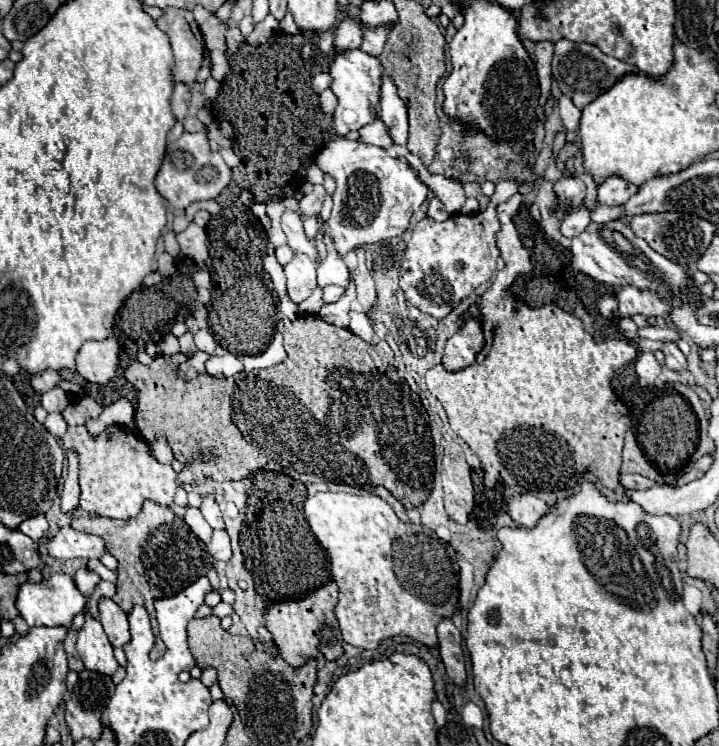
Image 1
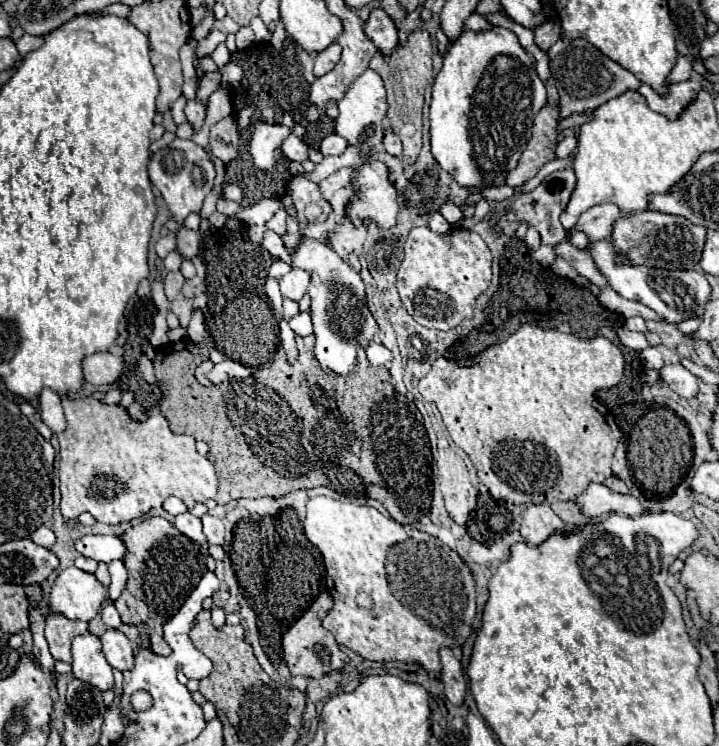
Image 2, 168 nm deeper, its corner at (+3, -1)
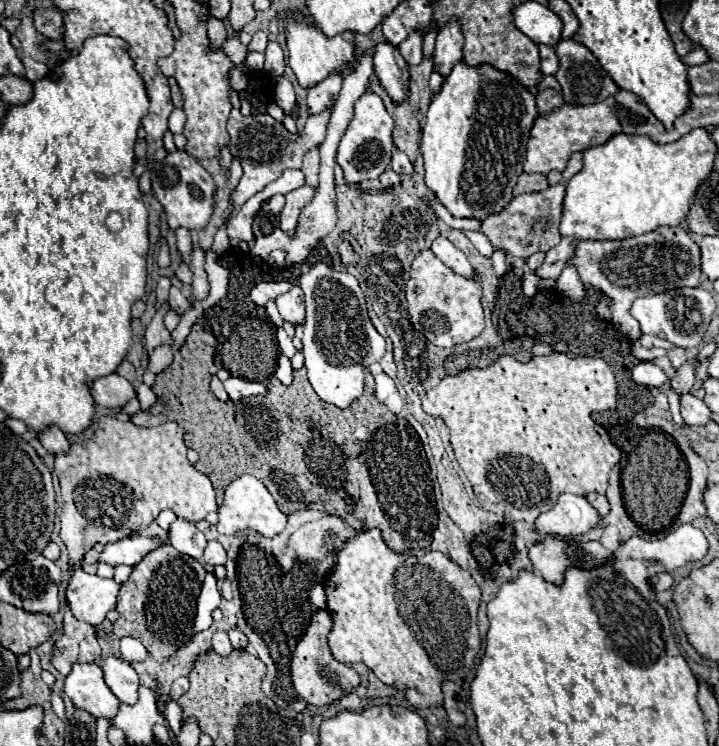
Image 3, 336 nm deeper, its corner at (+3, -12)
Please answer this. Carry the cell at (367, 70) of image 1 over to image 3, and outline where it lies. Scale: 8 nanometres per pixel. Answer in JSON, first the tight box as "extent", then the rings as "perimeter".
{"extent":[338,90,396,182],"perimeter":[[[370,90],[356,102],[354,108],[356,108],[354,118],[338,146],[338,164],[342,166],[344,178],[348,182],[374,180],[390,166],[390,158],[392,158],[392,150],[394,150],[392,130],[396,124],[394,124],[392,116],[386,112],[382,98]]]}

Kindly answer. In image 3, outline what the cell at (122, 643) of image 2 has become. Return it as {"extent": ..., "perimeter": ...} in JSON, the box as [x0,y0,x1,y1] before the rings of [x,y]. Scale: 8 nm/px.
{"extent":[102,656,138,704],"perimeter":[[[110,656],[106,658],[102,670],[108,688],[122,704],[134,704],[138,700],[138,674],[130,664]]]}

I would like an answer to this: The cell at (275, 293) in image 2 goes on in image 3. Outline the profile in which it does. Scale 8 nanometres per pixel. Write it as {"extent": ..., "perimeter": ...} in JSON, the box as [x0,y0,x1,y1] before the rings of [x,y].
{"extent":[276,327,296,359],"perimeter":[[[283,327],[276,329],[276,335],[280,352],[291,359],[296,353],[292,339],[287,335]]]}

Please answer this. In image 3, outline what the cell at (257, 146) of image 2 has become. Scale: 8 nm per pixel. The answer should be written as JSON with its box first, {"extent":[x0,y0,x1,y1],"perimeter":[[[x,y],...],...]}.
{"extent":[212,110,332,254],"perimeter":[[[232,110],[230,118],[228,118],[228,134],[230,134],[230,154],[234,160],[240,162],[244,174],[238,182],[238,186],[232,190],[230,194],[230,202],[232,202],[232,212],[230,216],[224,220],[224,224],[218,228],[216,236],[214,236],[214,242],[212,242],[212,250],[216,254],[224,254],[226,250],[230,250],[230,238],[226,234],[226,226],[228,226],[228,220],[234,218],[242,204],[254,196],[256,192],[260,192],[266,184],[278,180],[282,176],[284,170],[288,168],[302,168],[302,158],[308,150],[312,148],[318,148],[326,136],[326,126],[328,126],[328,118],[330,118],[330,112],[332,110],[326,110],[318,116],[310,116],[306,120],[306,128],[302,132],[296,132],[296,134],[290,134],[290,132],[284,132],[284,124],[274,120],[270,114],[256,114],[256,116],[242,116],[240,110]]]}

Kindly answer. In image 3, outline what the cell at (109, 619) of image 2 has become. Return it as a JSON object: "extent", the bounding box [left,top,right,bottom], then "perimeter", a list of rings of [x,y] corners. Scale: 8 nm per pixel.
{"extent":[120,638,148,664],"perimeter":[[[120,638],[120,658],[128,664],[136,664],[148,658],[148,650],[137,639]]]}

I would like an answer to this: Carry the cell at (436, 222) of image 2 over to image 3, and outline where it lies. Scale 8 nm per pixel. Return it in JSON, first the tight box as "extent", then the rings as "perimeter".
{"extent":[430,238,474,278],"perimeter":[[[436,238],[434,240],[434,244],[432,244],[432,248],[430,248],[452,272],[456,272],[456,274],[460,274],[460,276],[464,276],[464,278],[470,278],[472,274],[474,274],[474,268],[470,266],[470,262],[466,260],[466,256],[450,242],[450,240],[446,240],[446,238]]]}

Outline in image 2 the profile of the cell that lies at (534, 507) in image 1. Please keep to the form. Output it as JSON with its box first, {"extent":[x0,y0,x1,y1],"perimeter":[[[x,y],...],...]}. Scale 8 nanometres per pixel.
{"extent":[520,505,570,545],"perimeter":[[[528,505],[522,521],[520,521],[520,535],[530,545],[540,545],[550,537],[550,533],[562,531],[570,533],[570,529],[558,519],[558,515],[550,509],[550,505]]]}

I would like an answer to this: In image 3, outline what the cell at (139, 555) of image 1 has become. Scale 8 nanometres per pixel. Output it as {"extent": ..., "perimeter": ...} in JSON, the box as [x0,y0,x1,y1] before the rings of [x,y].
{"extent":[112,544,206,662],"perimeter":[[[170,544],[156,548],[154,552],[144,556],[140,564],[134,566],[130,578],[120,588],[116,604],[120,618],[112,628],[114,634],[118,638],[122,636],[138,638],[158,662],[170,660],[172,654],[184,644],[188,644],[190,638],[194,636],[192,626],[196,616],[196,600],[204,576],[206,570],[198,560],[182,556]]]}

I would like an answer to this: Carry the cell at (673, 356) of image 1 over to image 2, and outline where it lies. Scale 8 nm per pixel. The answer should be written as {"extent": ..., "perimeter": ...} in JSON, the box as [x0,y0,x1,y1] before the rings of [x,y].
{"extent":[660,363,698,399],"perimeter":[[[676,363],[676,365],[664,365],[662,369],[660,369],[660,377],[678,393],[678,395],[682,395],[682,397],[686,397],[686,399],[690,399],[690,397],[694,397],[696,393],[698,393],[698,379],[684,367],[684,365],[680,365],[680,363]]]}

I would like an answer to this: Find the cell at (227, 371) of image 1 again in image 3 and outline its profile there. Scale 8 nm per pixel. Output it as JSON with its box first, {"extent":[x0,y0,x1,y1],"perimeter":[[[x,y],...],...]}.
{"extent":[223,376,268,400],"perimeter":[[[230,376],[226,382],[223,382],[223,386],[230,400],[242,400],[242,398],[250,398],[250,396],[266,396],[268,394],[266,384],[242,380],[236,376]]]}

